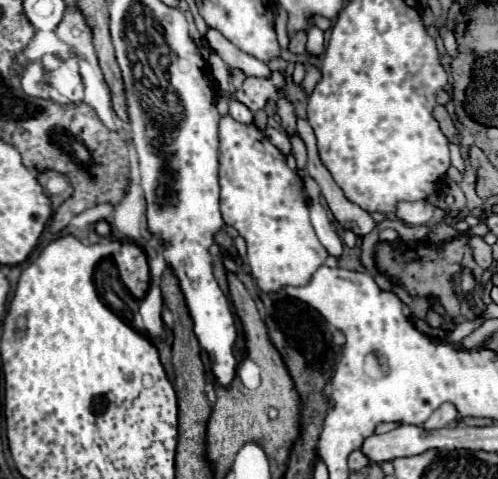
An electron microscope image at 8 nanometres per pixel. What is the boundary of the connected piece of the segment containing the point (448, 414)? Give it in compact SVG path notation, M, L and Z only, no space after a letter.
M444 403L444 405L440 405L440 407L426 419L426 423L424 423L422 427L428 429L428 431L432 431L432 429L442 429L442 427L446 427L450 421L456 421L456 419L458 419L456 407Z

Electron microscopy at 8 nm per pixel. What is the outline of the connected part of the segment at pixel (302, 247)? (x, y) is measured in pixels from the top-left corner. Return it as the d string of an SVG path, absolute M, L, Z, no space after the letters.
M230 115L220 119L220 211L224 223L234 227L238 235L244 237L250 275L262 293L276 293L288 285L306 285L314 271L326 263L328 253L310 225L302 177L286 165L284 155L256 125L232 121Z

